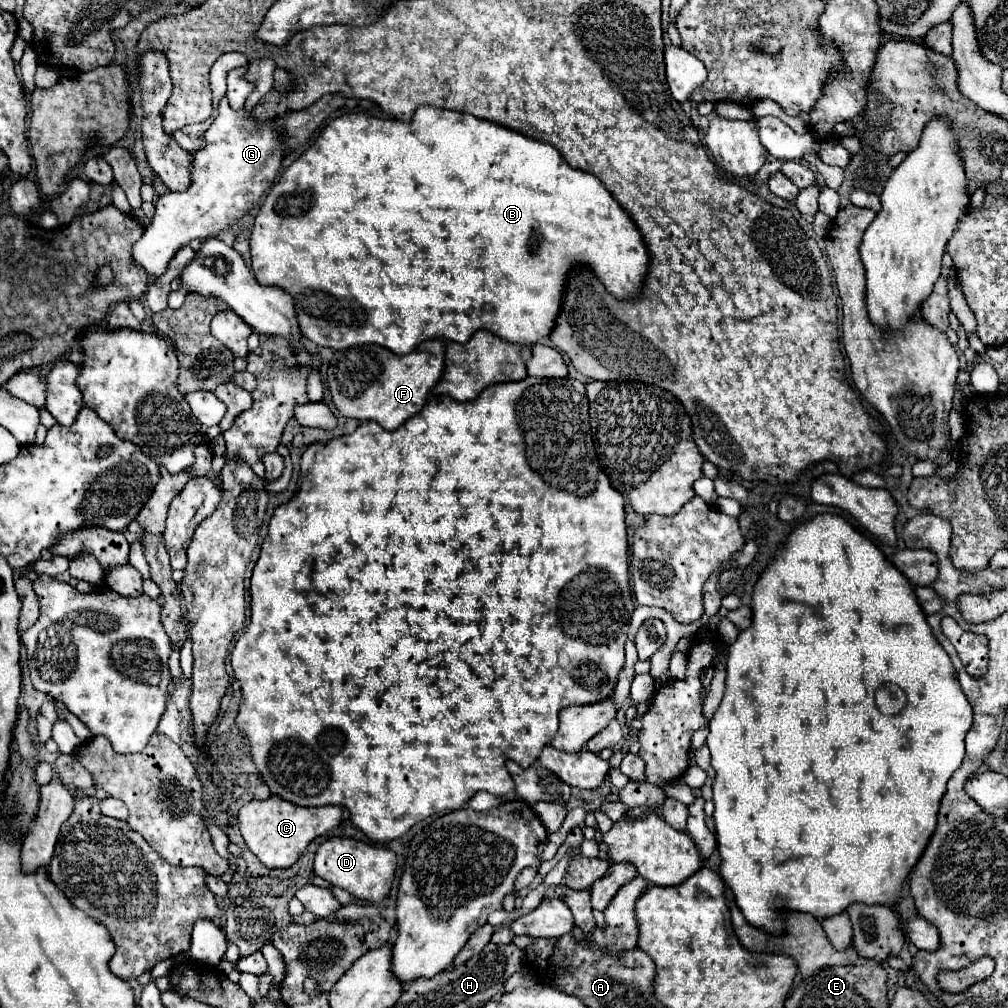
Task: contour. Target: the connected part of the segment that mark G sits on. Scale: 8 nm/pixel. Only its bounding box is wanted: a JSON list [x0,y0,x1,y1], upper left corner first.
[134,97,284,277]

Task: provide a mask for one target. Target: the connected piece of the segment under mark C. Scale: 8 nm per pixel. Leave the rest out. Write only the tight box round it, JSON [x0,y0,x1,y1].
[238,795,342,869]

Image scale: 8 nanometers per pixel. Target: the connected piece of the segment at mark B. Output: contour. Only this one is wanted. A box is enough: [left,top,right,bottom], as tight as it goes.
[250,105,650,355]

